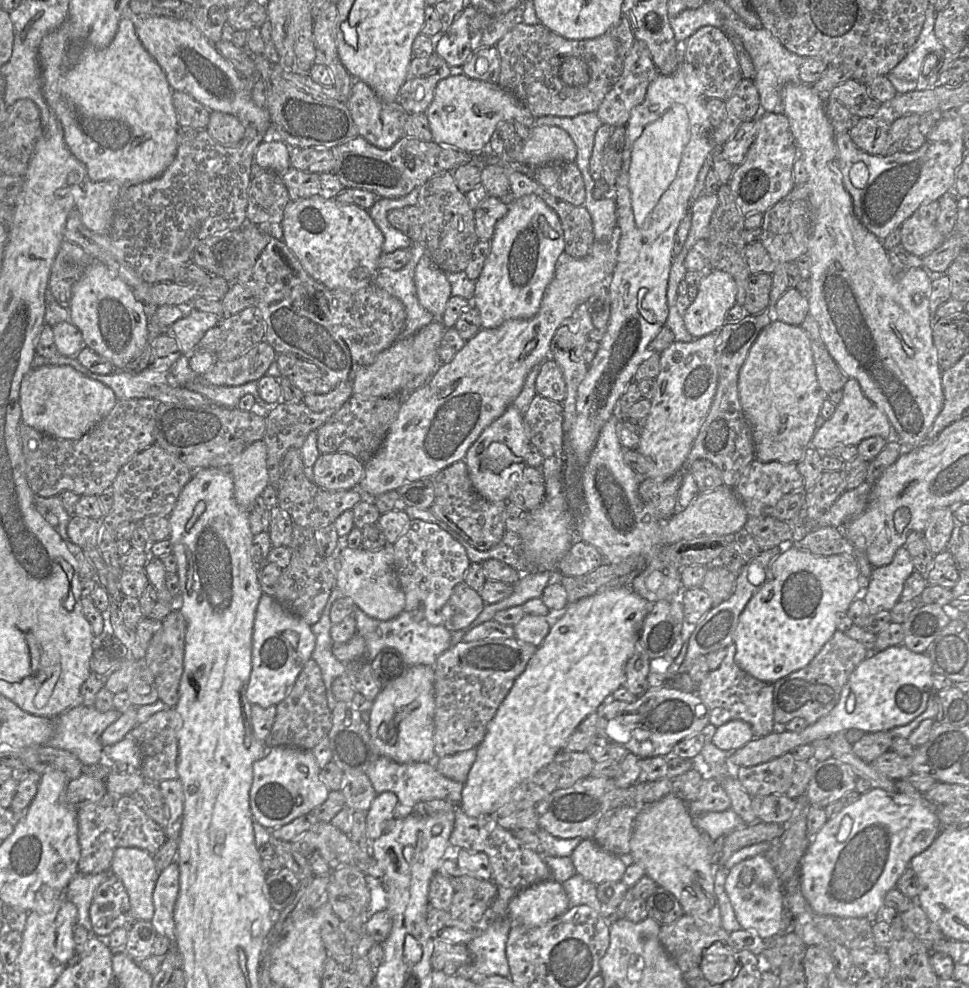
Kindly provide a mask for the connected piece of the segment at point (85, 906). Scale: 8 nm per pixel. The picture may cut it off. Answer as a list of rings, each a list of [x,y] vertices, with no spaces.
[[[78,872],[69,882],[65,891],[65,898],[71,901],[77,908],[76,925],[84,927],[92,933],[92,924],[89,917],[89,908],[97,887],[103,883],[109,872],[98,874],[82,874]]]

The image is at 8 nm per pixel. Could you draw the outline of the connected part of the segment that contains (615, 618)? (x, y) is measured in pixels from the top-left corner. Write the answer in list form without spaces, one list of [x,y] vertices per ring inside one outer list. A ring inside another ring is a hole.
[[[628,586],[605,589],[566,606],[563,614],[558,618],[555,624],[550,627],[550,630],[541,645],[536,648],[536,651],[529,660],[525,670],[515,679],[507,696],[498,707],[495,716],[489,722],[483,741],[476,747],[477,756],[469,771],[461,794],[462,799],[460,805],[467,816],[478,817],[484,814],[491,814],[494,810],[507,802],[509,800],[510,793],[521,782],[534,775],[545,765],[549,764],[559,752],[563,751],[569,737],[580,722],[591,713],[595,713],[599,706],[602,705],[608,698],[611,698],[611,694],[622,686],[625,681],[626,663],[633,655],[637,644],[639,644],[642,624],[644,618],[651,610],[651,606],[652,603],[636,594]]]

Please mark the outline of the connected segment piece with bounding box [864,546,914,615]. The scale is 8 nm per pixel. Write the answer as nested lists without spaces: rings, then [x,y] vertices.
[[[905,546],[895,552],[890,564],[873,568],[864,597],[869,615],[891,611],[900,600],[905,581],[913,572],[911,556]]]

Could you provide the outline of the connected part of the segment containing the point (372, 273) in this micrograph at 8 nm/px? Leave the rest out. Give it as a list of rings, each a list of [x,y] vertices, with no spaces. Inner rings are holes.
[[[315,195],[291,200],[281,225],[284,242],[314,280],[332,290],[351,292],[374,283],[384,236],[368,210]]]

